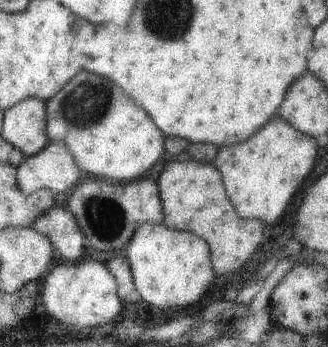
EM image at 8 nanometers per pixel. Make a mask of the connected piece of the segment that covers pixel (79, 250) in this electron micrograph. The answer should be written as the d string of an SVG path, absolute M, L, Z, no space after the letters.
M65 207L49 208L44 214L37 216L31 227L49 238L59 261L73 263L86 258L82 256L85 236L77 220Z

